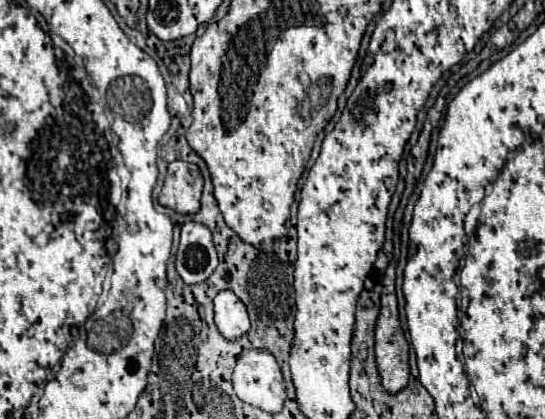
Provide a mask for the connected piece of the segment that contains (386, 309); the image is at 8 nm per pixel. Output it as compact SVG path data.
M392 288L382 292L382 308L376 322L376 364L382 386L396 394L408 384L408 342L398 320L398 304Z

